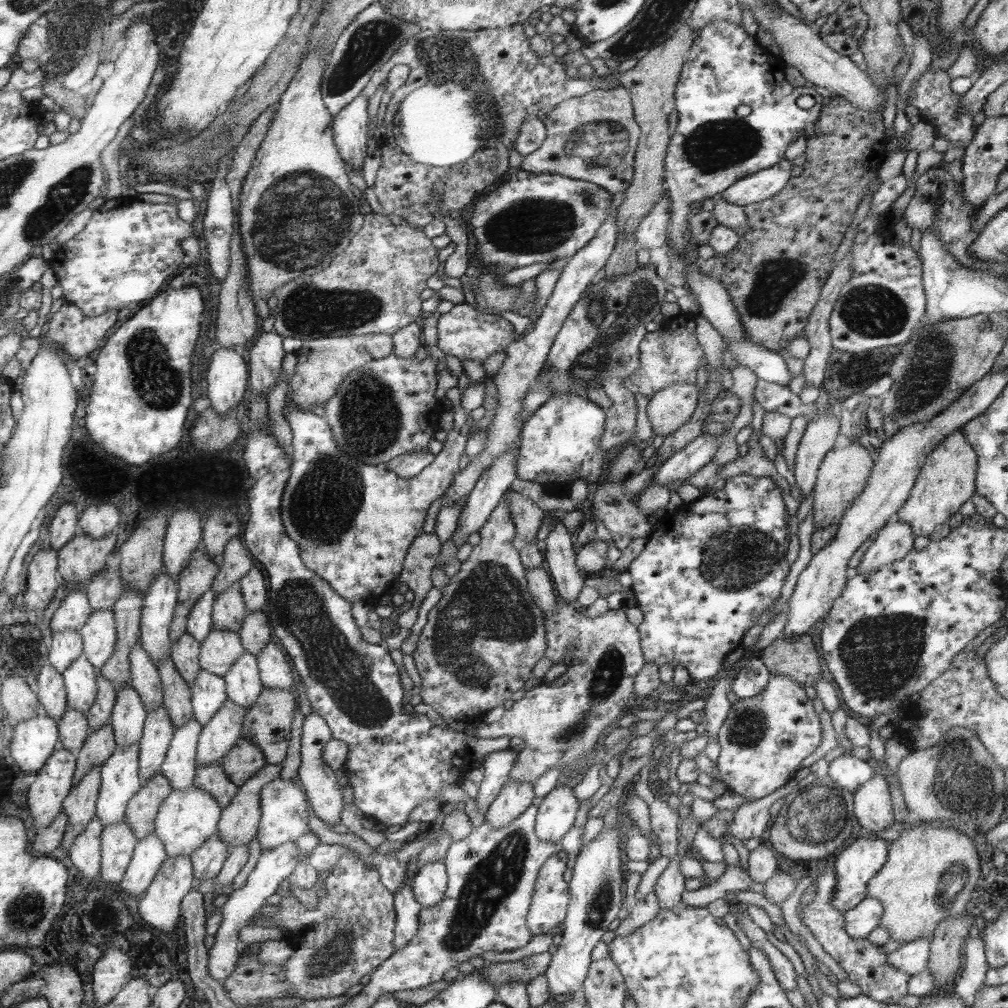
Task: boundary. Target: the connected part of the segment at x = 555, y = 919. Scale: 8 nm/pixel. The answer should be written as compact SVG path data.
M564 850L554 853L537 877L528 914L529 929L534 935L548 934L567 917L566 908L569 908L572 894L568 894L568 882L562 876L566 872L566 860L568 858Z

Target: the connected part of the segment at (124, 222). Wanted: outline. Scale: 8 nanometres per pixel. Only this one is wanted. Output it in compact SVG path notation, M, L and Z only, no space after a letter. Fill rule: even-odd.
M112 198L94 211L92 218L82 231L72 239L61 244L49 260L49 266L56 274L58 285L63 288L65 301L75 304L86 316L100 316L112 309L154 298L162 292L164 284L168 284L178 268L182 266L184 250L180 248L180 240L193 236L194 228L178 216L176 205L150 204L136 198Z

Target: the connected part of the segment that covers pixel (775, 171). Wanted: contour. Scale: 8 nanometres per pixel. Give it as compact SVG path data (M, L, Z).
M790 160L778 162L770 169L750 174L749 177L734 182L734 185L725 193L721 193L718 198L722 197L726 203L742 207L766 201L781 193L789 184L792 168L793 162Z

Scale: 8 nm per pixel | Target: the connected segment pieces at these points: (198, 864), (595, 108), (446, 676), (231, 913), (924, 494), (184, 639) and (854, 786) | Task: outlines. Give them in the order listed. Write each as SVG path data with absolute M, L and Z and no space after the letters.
M215 832L190 856L194 866L194 884L198 884L198 881L205 878L215 878L221 871L228 854L227 844L224 844Z
M621 85L614 89L592 89L588 94L572 98L556 105L543 120L547 136L540 148L524 157L520 166L526 173L562 175L566 178L592 182L604 188L610 195L624 193L632 184L637 174L637 152L641 144L641 123L636 121L632 95Z
M505 498L494 509L479 533L482 538L480 543L473 547L470 557L461 564L458 573L444 588L444 595L428 612L428 623L412 654L422 680L422 686L416 691L420 694L422 703L434 708L445 720L455 718L468 723L482 720L488 710L504 706L504 702L512 699L516 690L520 692L524 682L532 676L532 668L524 666L534 666L539 660L543 660L548 651L545 616L529 590L520 553L513 546L516 525L510 517Z
M286 842L272 850L262 850L256 867L248 876L246 885L229 894L226 904L222 906L223 919L218 931L214 934L215 942L209 946L208 951L207 973L214 980L222 983L231 972L234 972L242 951L242 942L238 939L240 930L250 924L259 909L266 905L268 898L276 894L280 884L289 880L289 876L299 866L297 856L299 856L299 848L293 842Z
M962 428L945 436L937 444L937 448L929 454L909 500L896 514L896 518L900 522L909 524L915 537L919 535L926 537L938 526L948 523L952 514L959 512L961 506L976 493L977 458L978 455L967 441Z
M184 634L178 641L172 642L171 658L176 671L186 681L188 686L198 679L200 673L199 653L200 643L194 637Z
M839 756L829 762L828 776L848 792L854 793L875 775L878 770L871 761L852 756Z

